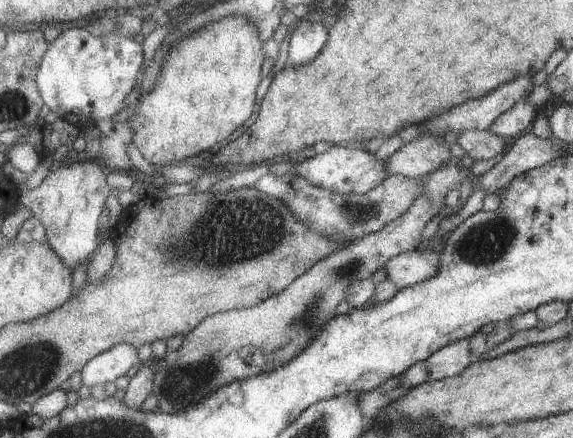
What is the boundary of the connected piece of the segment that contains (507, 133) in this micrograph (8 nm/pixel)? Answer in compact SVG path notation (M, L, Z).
M525 99L517 101L508 111L499 115L489 129L500 137L518 137L533 124L537 113L535 107L526 103Z

